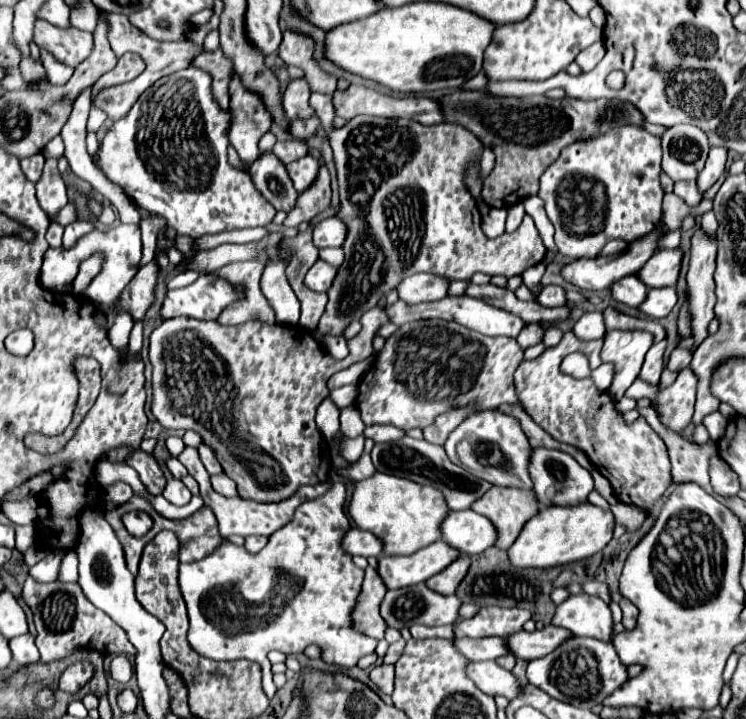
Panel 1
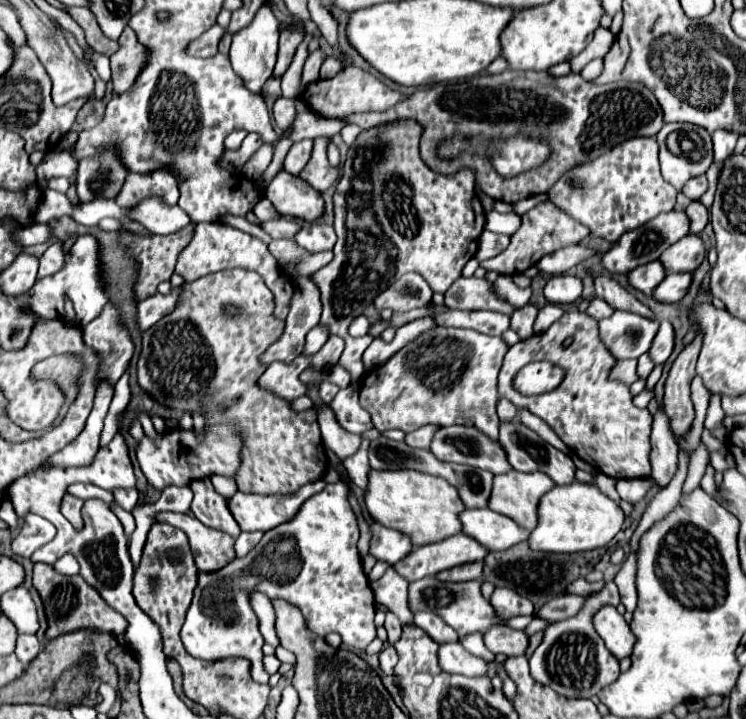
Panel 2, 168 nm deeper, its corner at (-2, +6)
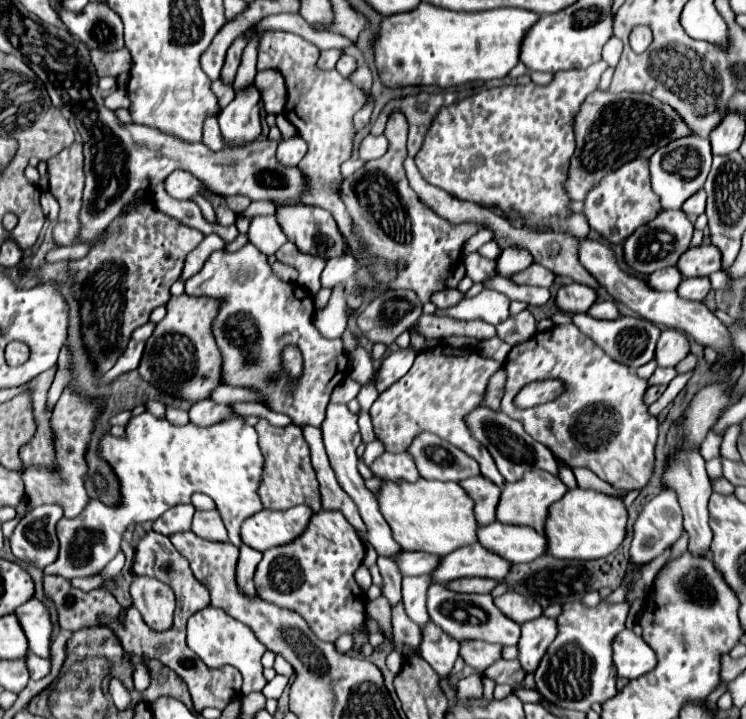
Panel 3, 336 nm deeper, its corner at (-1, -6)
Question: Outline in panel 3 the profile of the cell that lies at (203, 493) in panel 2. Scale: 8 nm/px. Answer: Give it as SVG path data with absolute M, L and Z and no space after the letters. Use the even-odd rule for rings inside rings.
M207 510L207 512L195 512L193 516L193 526L191 530L205 538L205 540L215 540L215 542L227 542L227 530L223 526L223 520L217 510Z

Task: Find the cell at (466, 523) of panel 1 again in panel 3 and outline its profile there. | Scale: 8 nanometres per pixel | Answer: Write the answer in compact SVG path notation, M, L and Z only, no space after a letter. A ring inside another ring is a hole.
M493 522L487 526L479 526L477 538L487 550L505 556L505 560L511 560L513 564L531 562L547 552L545 534L539 534L529 526L509 526Z

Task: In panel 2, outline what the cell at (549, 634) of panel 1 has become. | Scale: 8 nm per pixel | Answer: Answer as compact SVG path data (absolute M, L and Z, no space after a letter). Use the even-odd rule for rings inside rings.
M494 626L484 634L484 644L494 654L502 652L506 656L526 656L530 646L524 630L514 630L510 626Z

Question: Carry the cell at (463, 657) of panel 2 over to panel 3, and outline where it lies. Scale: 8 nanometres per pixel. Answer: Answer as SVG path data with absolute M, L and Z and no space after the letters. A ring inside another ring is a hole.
M429 622L425 628L421 628L419 654L441 678L447 678L459 656L459 642L453 640L447 632L441 632L437 624Z

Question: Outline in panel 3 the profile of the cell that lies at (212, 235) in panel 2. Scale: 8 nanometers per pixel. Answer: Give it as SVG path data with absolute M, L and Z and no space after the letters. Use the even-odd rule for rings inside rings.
M245 244L237 252L225 252L225 250L213 252L205 262L203 270L185 282L185 292L189 296L209 296L221 300L219 312L212 323L212 333L223 360L221 362L223 384L255 390L257 394L263 396L263 404L269 410L287 414L295 426L321 426L331 392L345 378L345 372L349 368L349 358L341 338L329 340L321 336L321 332L315 328L313 324L315 306L309 294L299 296L299 288L295 284L285 284L279 276L275 276L271 266L267 264L267 256L261 254L253 244ZM289 344L295 344L303 356L301 378L291 378L283 368L281 354L283 348Z

